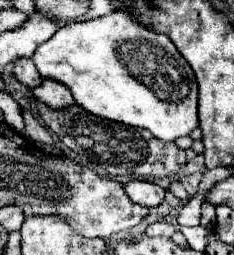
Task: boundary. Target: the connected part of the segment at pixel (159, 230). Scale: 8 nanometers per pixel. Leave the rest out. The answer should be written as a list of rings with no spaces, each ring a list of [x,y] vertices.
[[[161,221],[150,224],[146,228],[145,232],[150,237],[162,236],[162,237],[171,238],[173,234],[176,232],[176,229],[172,224],[169,224],[165,221]]]

